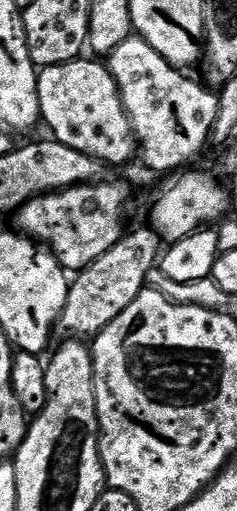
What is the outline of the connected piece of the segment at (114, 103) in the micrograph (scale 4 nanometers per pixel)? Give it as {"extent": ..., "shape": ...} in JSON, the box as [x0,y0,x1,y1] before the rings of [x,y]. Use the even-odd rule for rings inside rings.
{"extent":[38,59,139,167],"shape":[[[79,59],[45,66],[38,75],[41,120],[51,129],[53,140],[72,147],[107,167],[126,165],[139,152],[134,124],[126,113],[118,84],[101,60]]]}

